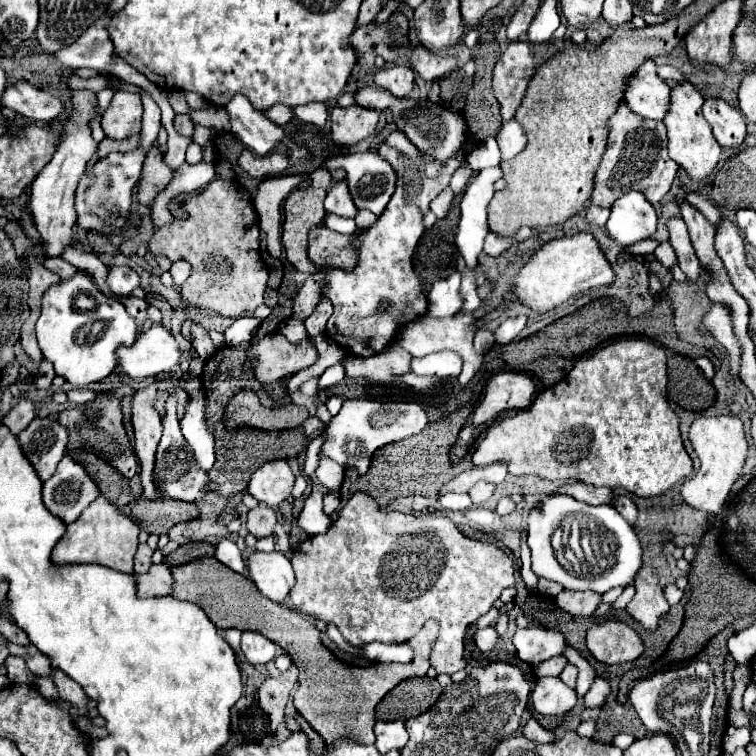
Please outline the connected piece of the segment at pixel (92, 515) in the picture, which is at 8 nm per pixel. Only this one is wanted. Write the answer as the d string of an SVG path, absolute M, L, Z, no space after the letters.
M99 495L81 515L73 521L61 541L51 553L55 565L103 565L119 573L133 573L133 555L137 551L139 527L103 495Z

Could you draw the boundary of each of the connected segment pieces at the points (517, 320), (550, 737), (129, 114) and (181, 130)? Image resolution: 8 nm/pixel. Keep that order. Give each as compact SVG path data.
M517 315L517 317L507 317L497 329L495 329L495 337L497 343L511 343L527 325L527 317L525 315Z
M529 719L529 721L523 725L523 737L531 739L531 741L537 741L537 743L551 743L551 741L555 741L553 731L543 729L535 719Z
M115 91L111 105L103 113L101 125L107 137L111 139L127 139L129 135L139 133L141 129L141 115L143 105L137 93L129 91Z
M175 115L175 129L179 135L189 137L191 129L193 129L193 121L187 115Z

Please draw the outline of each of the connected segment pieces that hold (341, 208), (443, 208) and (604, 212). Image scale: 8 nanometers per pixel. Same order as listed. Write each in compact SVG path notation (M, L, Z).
M345 179L335 185L329 193L327 193L327 199L325 199L325 209L337 217L347 217L347 219L355 219L357 215L357 207L355 203L351 201L351 195L349 195L349 189L347 189L347 183Z
M445 187L437 197L435 201L431 201L431 211L435 213L437 219L443 219L451 207L451 199L453 199L453 191L449 187Z
M587 207L587 215L585 219L589 221L589 225L595 225L595 227L603 227L605 221L609 217L609 209L603 209L603 207Z

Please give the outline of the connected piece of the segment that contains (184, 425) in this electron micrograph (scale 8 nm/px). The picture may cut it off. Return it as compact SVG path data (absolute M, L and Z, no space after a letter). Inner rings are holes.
M201 393L197 399L189 399L185 407L185 417L181 419L181 431L187 445L193 451L195 463L201 471L209 473L215 463L213 451L213 433L205 423L205 395Z

